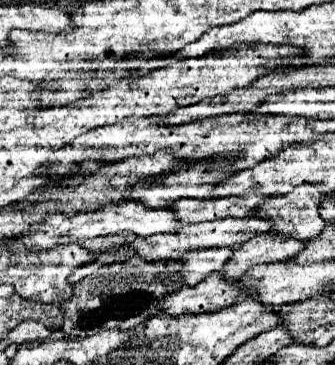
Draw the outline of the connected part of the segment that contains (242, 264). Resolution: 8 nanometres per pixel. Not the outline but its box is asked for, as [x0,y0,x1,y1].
[223,233,303,279]

